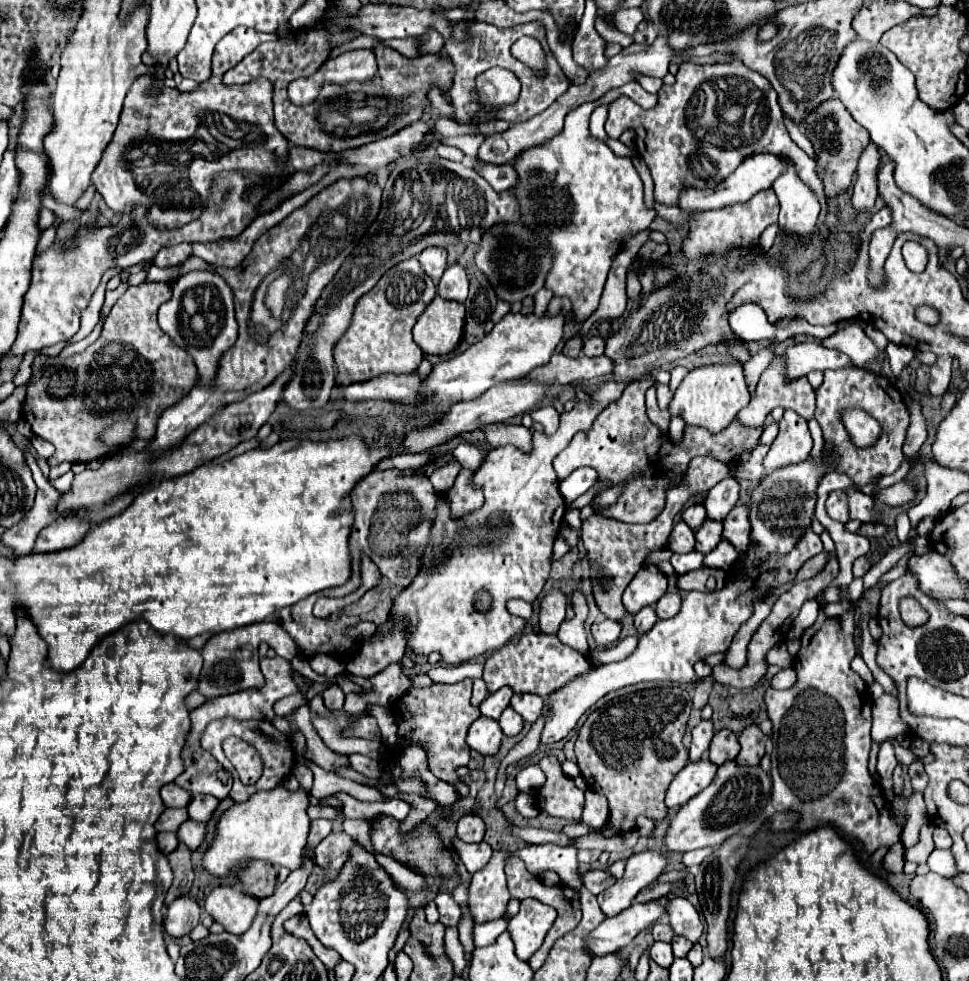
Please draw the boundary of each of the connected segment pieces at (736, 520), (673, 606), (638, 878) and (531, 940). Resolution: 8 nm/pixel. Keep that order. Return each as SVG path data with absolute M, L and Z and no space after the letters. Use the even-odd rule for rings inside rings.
M735 506L727 518L723 520L723 540L731 542L737 552L745 552L749 546L749 532L751 532L751 522L749 522L749 506Z
M665 594L657 604L655 604L655 612L661 620L665 618L673 618L681 608L681 596L679 594Z
M661 846L659 850L645 850L639 854L633 854L627 860L625 876L617 880L607 892L601 892L599 906L605 916L617 916L625 908L631 906L633 898L651 884L667 866L667 850Z
M529 898L521 902L519 914L513 916L507 924L519 960L527 962L541 948L555 918L557 918L555 908L541 904L539 900Z

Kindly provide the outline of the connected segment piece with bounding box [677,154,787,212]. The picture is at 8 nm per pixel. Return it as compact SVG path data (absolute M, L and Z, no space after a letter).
M771 154L749 156L747 160L743 160L743 164L731 176L727 176L727 180L723 180L723 184L717 184L717 188L705 188L705 190L701 190L701 188L683 188L683 196L679 196L677 206L685 212L707 212L707 210L719 210L719 208L725 208L725 206L731 206L731 204L747 202L757 192L771 188L775 178L785 168L787 168L787 164L779 156L771 156Z

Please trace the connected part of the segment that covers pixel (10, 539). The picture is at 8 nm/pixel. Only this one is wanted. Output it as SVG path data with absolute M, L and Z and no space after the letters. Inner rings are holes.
M29 446L23 448L25 452L25 460L27 466L33 472L33 480L37 484L37 498L35 498L35 506L23 516L23 520L19 524L15 524L13 528L5 530L1 536L1 544L13 550L13 556L25 556L31 552L37 534L41 532L41 528L45 528L47 524L51 524L59 512L55 510L55 504L59 500L59 492L47 482L47 478L41 474L33 454L29 452Z

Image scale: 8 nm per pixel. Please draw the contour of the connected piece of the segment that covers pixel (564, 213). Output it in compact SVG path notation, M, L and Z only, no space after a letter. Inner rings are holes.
M629 82L617 90L607 92L601 100L581 104L573 112L569 112L561 134L557 134L553 140L549 140L543 146L525 150L513 162L513 168L519 172L519 186L513 188L513 194L519 200L523 220L531 228L537 228L539 232L547 232L547 240L551 240L551 250L555 252L553 268L547 276L545 288L551 288L555 292L555 296L571 298L575 320L587 320L591 316L591 312L597 310L607 272L609 272L611 262L617 256L621 244L629 236L641 232L641 230L647 230L655 218L655 210L649 210L643 202L643 182L641 182L631 158L615 156L605 142L593 138L589 132L589 118L591 118L591 112L595 110L595 106L609 104L609 102L617 100L619 96L629 96L641 108L653 108L657 104L657 94L645 92L637 82Z

